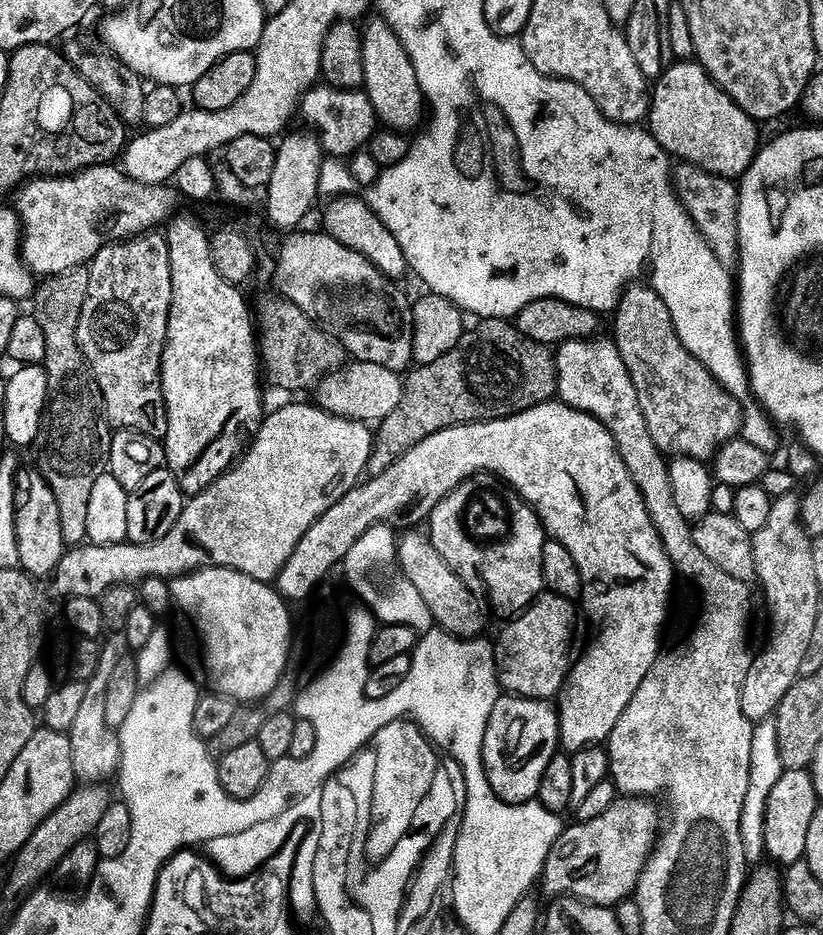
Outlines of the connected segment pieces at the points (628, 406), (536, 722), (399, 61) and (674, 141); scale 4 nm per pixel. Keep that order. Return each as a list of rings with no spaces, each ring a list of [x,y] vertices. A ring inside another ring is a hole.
[[[589,338],[568,340],[559,345],[562,363],[558,368],[558,392],[563,403],[575,406],[581,412],[589,412],[612,431],[628,466],[632,478],[643,492],[652,519],[663,521],[664,503],[673,499],[670,464],[658,449],[652,445],[648,424],[644,421],[644,408],[640,405],[640,392],[632,377],[629,361],[620,352],[620,345],[611,339]],[[561,352],[561,353],[560,353]],[[564,355],[564,360],[563,356]],[[564,395],[564,396],[563,396]]]
[[[531,698],[517,699],[512,708],[512,721],[508,724],[508,768],[512,771],[512,792],[517,801],[535,801],[540,787],[556,760],[562,736],[562,716],[552,709],[551,703]]]
[[[387,19],[372,20],[363,25],[364,34],[364,87],[370,102],[374,106],[377,117],[384,120],[389,129],[405,130],[416,128],[420,119],[426,116],[424,91],[418,82],[418,70],[414,70],[414,62],[400,41],[400,36],[388,23]]]
[[[673,63],[659,81],[660,89],[655,89],[650,113],[650,132],[669,157],[677,161],[689,160],[716,178],[725,176],[733,181],[743,178],[752,169],[761,151],[757,121],[751,120],[724,93],[724,89],[708,75],[701,64],[691,63]]]

